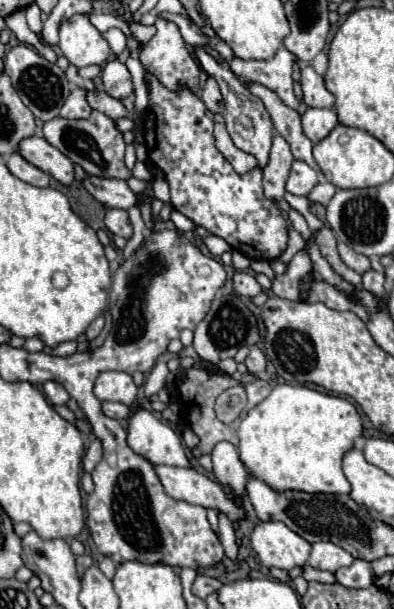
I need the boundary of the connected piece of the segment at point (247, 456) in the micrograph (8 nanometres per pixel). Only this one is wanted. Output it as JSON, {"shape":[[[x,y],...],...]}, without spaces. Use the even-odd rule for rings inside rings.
{"shape":[[[276,385],[240,423],[238,453],[244,467],[274,491],[350,493],[342,473],[342,455],[362,435],[356,407],[336,395],[302,385]]]}

